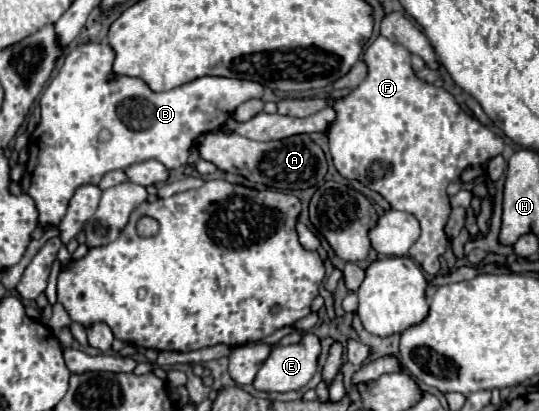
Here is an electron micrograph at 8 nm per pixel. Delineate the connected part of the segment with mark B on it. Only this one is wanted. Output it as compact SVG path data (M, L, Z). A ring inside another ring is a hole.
M78 44L66 54L58 74L48 82L40 98L42 118L30 134L28 162L20 180L22 194L28 194L36 204L38 226L58 226L76 188L80 188L82 184L98 184L110 170L126 170L128 166L146 160L158 160L168 170L184 166L190 154L190 146L198 136L222 128L242 102L260 98L264 90L262 84L252 80L202 76L166 92L152 92L140 78L118 78L112 72L112 62L114 50L108 44Z

